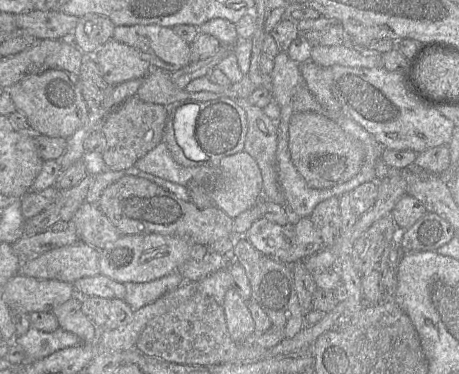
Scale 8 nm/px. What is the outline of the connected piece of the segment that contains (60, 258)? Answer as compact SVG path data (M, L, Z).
M79 241L23 260L18 274L73 283L100 274L99 251Z

